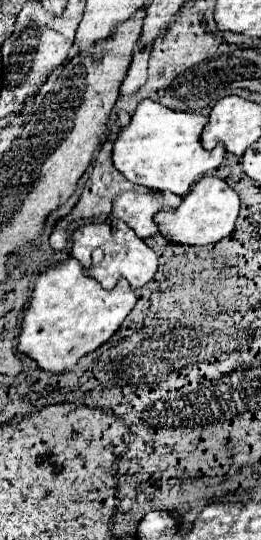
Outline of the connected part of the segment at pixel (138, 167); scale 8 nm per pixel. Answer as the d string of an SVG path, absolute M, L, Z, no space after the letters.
M143 100L131 116L131 122L121 128L115 140L113 164L133 184L185 196L199 178L211 174L225 158L225 146L217 144L213 150L205 150L201 146L201 132L205 124L207 116L175 112L161 106L159 102Z

